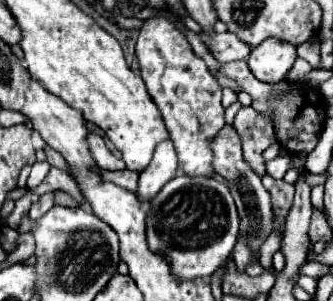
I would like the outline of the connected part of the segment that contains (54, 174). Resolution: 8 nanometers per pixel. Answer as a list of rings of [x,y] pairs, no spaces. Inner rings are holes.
[[[50,168],[48,176],[44,178],[44,182],[36,188],[36,194],[42,196],[46,192],[54,192],[54,190],[64,190],[68,192],[76,202],[78,206],[88,206],[88,202],[84,202],[84,198],[80,198],[80,190],[76,190],[76,182],[72,182],[72,176],[68,172],[62,172],[58,168]]]

